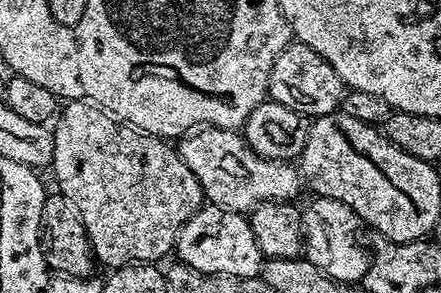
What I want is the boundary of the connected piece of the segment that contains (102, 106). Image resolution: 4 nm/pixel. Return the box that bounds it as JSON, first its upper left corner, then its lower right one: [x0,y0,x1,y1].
[53,97,204,268]

